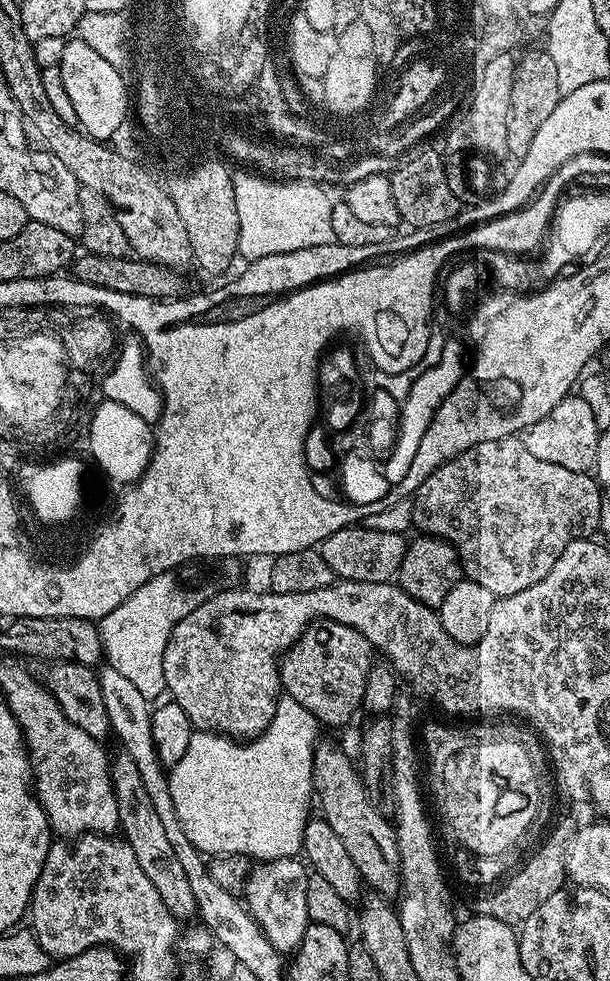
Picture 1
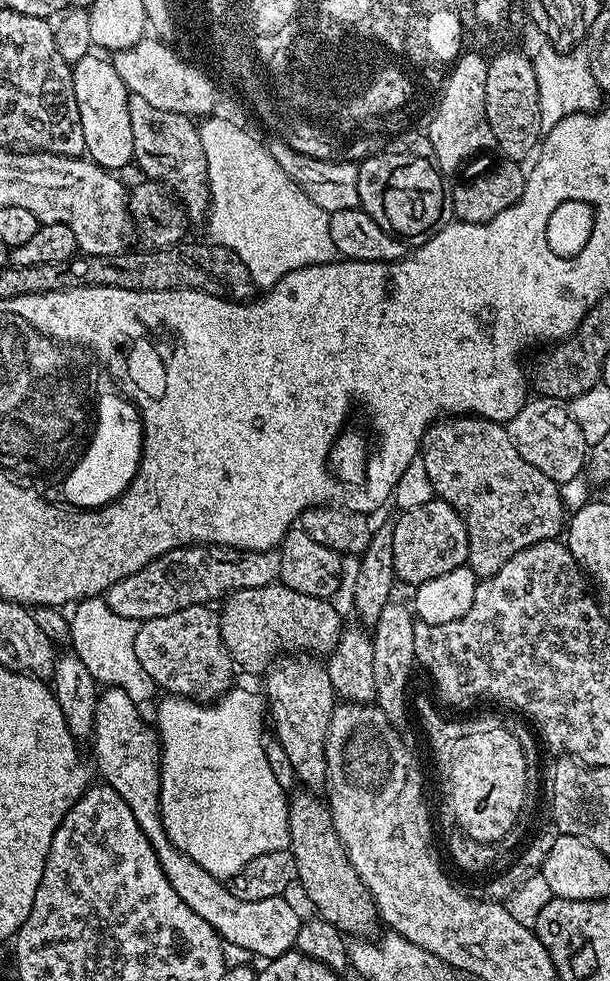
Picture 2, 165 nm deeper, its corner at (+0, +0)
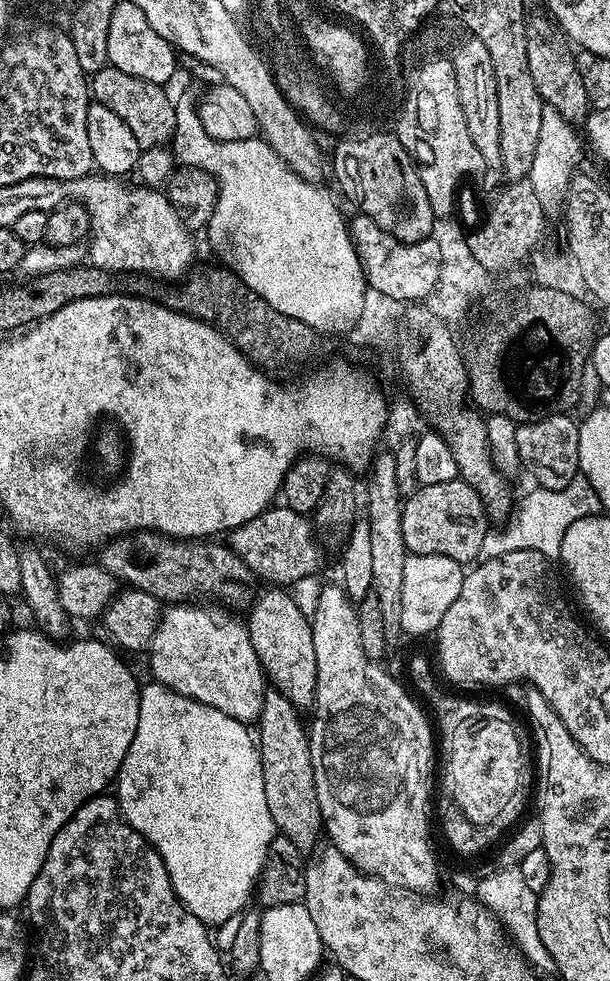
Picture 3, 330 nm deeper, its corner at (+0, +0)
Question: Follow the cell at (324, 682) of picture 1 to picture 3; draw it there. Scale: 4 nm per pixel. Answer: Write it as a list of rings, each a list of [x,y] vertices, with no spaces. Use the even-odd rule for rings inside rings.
[[[133,532],[126,536],[113,536],[105,544],[99,545],[98,563],[117,582],[124,583],[125,580],[125,585],[150,594],[161,602],[188,602],[199,597],[196,595],[201,592],[204,596],[213,596],[216,599],[213,601],[227,606],[229,609],[240,608],[244,603],[245,607],[254,596],[254,591],[252,592],[254,577],[242,562],[242,558],[238,558],[227,543],[216,543],[220,542],[212,538],[173,538],[164,536],[161,532]]]

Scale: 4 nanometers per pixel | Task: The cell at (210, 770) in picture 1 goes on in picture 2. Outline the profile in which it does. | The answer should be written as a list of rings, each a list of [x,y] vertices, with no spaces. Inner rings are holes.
[[[229,691],[215,702],[165,695],[154,719],[160,737],[160,817],[166,834],[173,846],[198,862],[206,874],[225,882],[246,866],[248,858],[288,848],[290,838],[289,797],[270,770],[264,753],[266,740],[260,737],[260,719],[266,716],[265,701],[252,692],[236,691]]]

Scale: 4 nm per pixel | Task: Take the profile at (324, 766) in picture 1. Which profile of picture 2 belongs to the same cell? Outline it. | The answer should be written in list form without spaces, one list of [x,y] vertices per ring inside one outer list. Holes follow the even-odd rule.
[[[293,656],[296,657],[277,659],[268,669],[266,708],[270,713],[270,720],[272,716],[276,723],[274,738],[282,746],[282,750],[286,750],[286,758],[290,758],[290,766],[294,766],[297,781],[305,789],[316,792],[327,781],[325,740],[338,697],[333,690],[333,683],[330,682],[328,669],[323,663],[318,664],[314,661],[317,659],[310,656]]]

